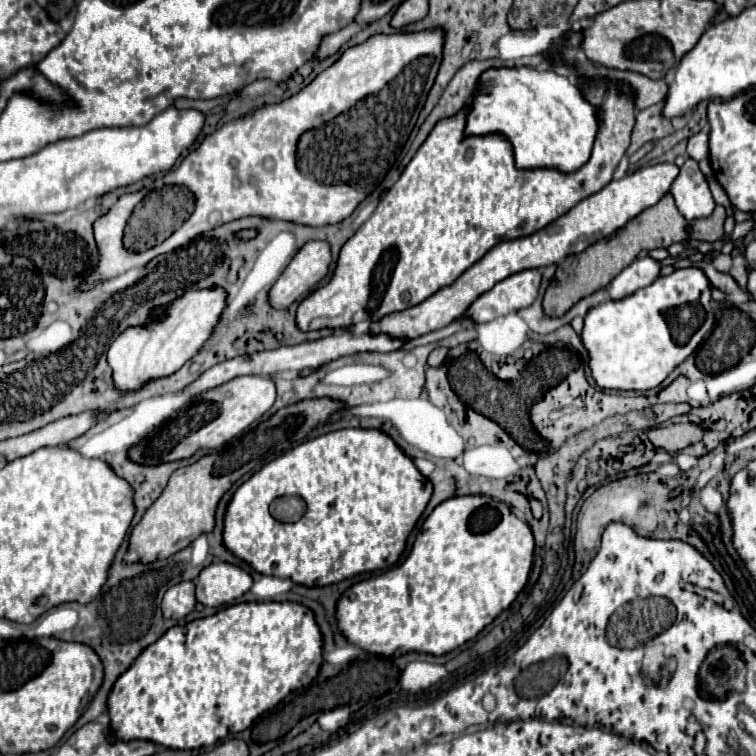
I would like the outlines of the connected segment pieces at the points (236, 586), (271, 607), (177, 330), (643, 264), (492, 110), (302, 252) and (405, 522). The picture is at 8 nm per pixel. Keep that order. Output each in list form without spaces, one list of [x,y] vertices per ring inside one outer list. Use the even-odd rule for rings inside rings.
[[[214,561],[196,579],[196,599],[208,607],[228,605],[252,587],[252,577],[236,565]]]
[[[276,601],[230,605],[210,617],[196,619],[196,621],[190,621],[184,625],[174,625],[156,643],[152,643],[152,647],[146,647],[140,653],[140,659],[136,659],[136,663],[132,663],[132,667],[128,667],[128,671],[124,671],[124,675],[120,675],[120,679],[116,679],[116,683],[112,685],[112,691],[108,693],[106,707],[108,707],[108,715],[110,715],[110,725],[112,725],[114,735],[124,741],[144,739],[144,741],[152,741],[152,743],[158,743],[168,749],[208,747],[208,745],[214,745],[216,741],[224,739],[228,733],[240,733],[240,731],[248,729],[256,717],[260,717],[264,711],[276,707],[290,691],[312,683],[312,679],[318,675],[320,663],[322,663],[322,635],[314,621],[314,613],[308,607],[298,605],[298,603],[276,603]]]
[[[202,289],[190,291],[168,305],[168,317],[148,327],[126,329],[110,347],[108,363],[114,371],[114,383],[120,391],[140,389],[146,381],[176,373],[186,361],[190,361],[198,349],[206,343],[212,327],[218,323],[224,309],[224,289]]]
[[[650,255],[632,261],[610,285],[608,295],[610,299],[622,299],[626,295],[632,295],[634,291],[652,285],[660,275],[660,261],[652,259]]]
[[[502,67],[482,73],[480,89],[472,97],[466,133],[504,133],[514,147],[518,169],[554,167],[568,173],[576,171],[590,159],[594,137],[598,133],[598,117],[594,105],[582,97],[572,79],[556,71]]]
[[[326,241],[304,243],[286,265],[278,281],[268,291],[274,309],[288,309],[292,303],[308,295],[330,271],[332,251]]]
[[[340,429],[340,431],[332,431],[332,433],[326,433],[326,435],[320,435],[316,439],[310,439],[302,445],[296,445],[294,449],[290,449],[288,453],[272,459],[270,463],[266,463],[260,471],[256,471],[248,481],[244,481],[236,493],[232,495],[230,503],[228,503],[228,509],[226,509],[226,515],[224,515],[224,533],[222,533],[222,541],[224,541],[224,547],[236,555],[238,559],[246,561],[254,571],[262,573],[262,575],[274,575],[274,577],[282,577],[282,579],[290,579],[294,583],[300,583],[300,585],[308,585],[308,587],[324,587],[324,585],[332,585],[332,583],[338,583],[342,579],[348,579],[348,577],[354,577],[354,575],[360,575],[360,573],[368,573],[368,571],[378,571],[378,569],[386,569],[386,567],[392,567],[404,547],[406,547],[406,539],[410,535],[410,531],[414,529],[416,521],[420,519],[420,515],[424,513],[426,509],[426,503],[430,501],[430,495],[432,495],[432,483],[414,467],[412,459],[406,457],[398,445],[382,431],[376,431],[376,429]],[[284,495],[298,495],[304,499],[306,503],[306,513],[300,517],[300,521],[296,523],[280,523],[276,521],[270,513],[268,513],[268,505],[276,499],[276,497],[284,497]]]

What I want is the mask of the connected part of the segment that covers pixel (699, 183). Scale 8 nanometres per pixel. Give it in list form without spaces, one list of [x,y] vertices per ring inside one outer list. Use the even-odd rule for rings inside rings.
[[[686,159],[686,163],[680,167],[680,173],[670,187],[670,193],[676,201],[678,211],[686,219],[708,217],[716,207],[708,183],[694,159]]]

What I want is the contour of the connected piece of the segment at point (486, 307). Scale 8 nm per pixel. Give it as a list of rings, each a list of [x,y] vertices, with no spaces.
[[[526,269],[514,273],[504,281],[496,283],[484,295],[480,295],[464,315],[474,319],[476,323],[486,323],[500,315],[530,307],[538,295],[540,281],[542,275],[538,269]]]

